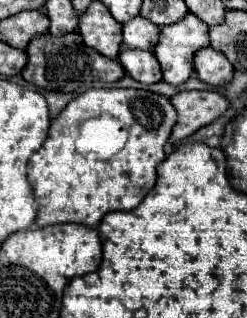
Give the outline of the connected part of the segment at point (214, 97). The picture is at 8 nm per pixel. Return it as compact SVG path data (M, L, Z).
M181 91L171 97L171 103L179 115L169 139L173 145L185 141L229 109L229 99L217 91Z

